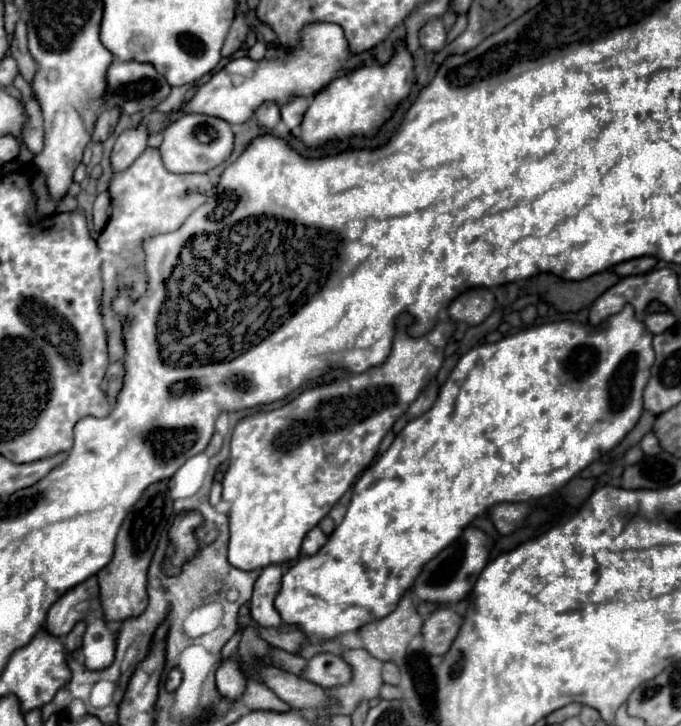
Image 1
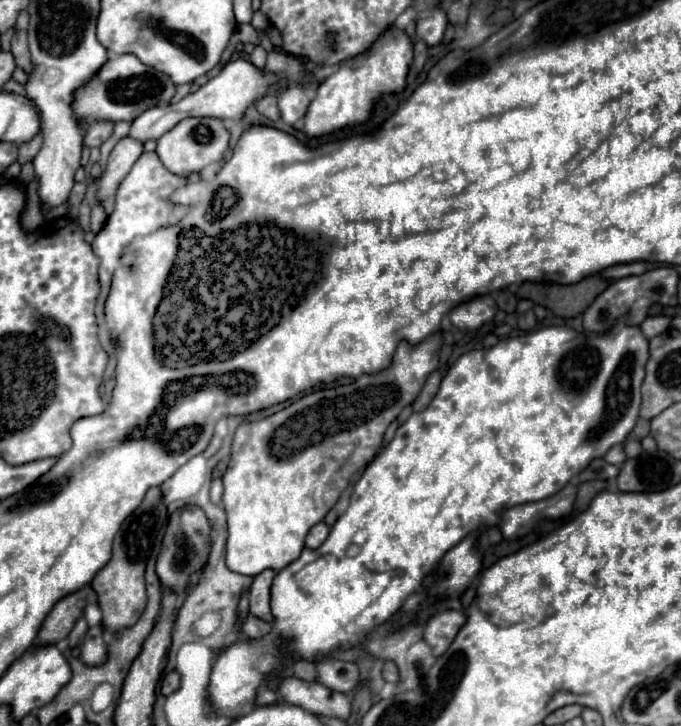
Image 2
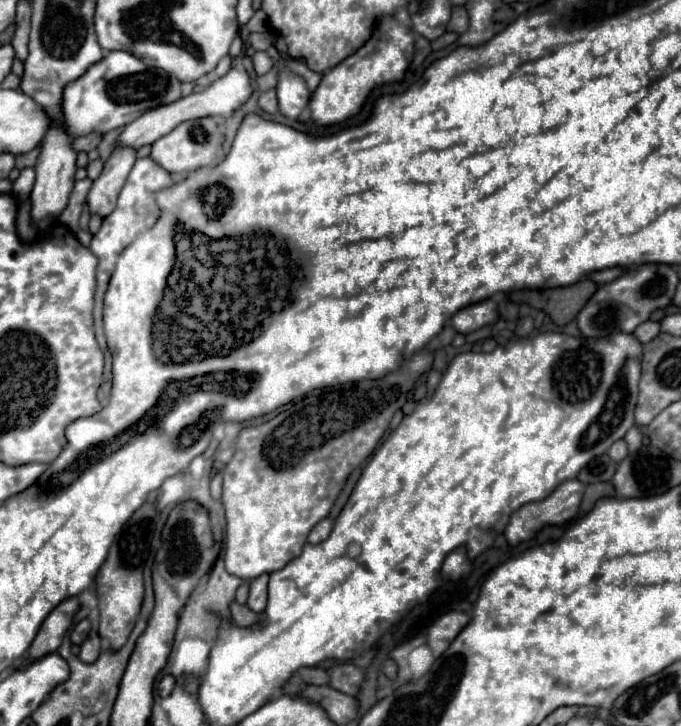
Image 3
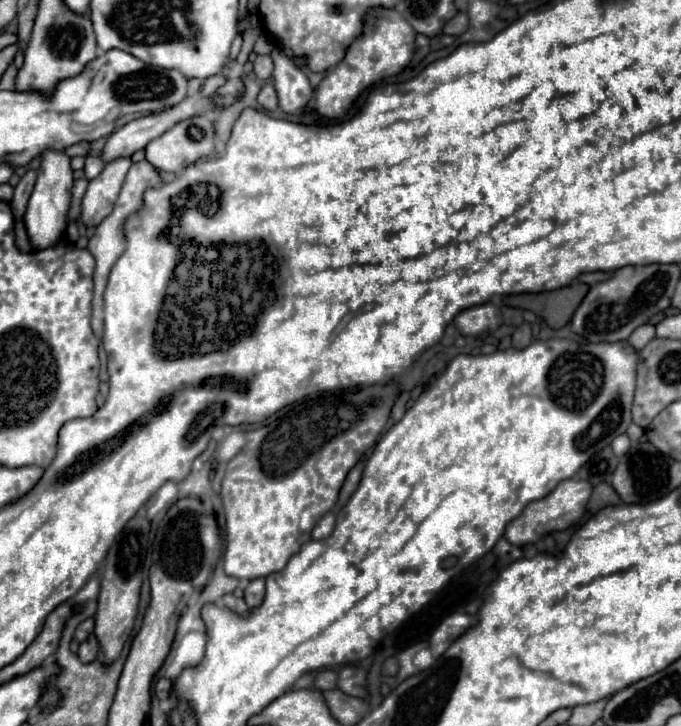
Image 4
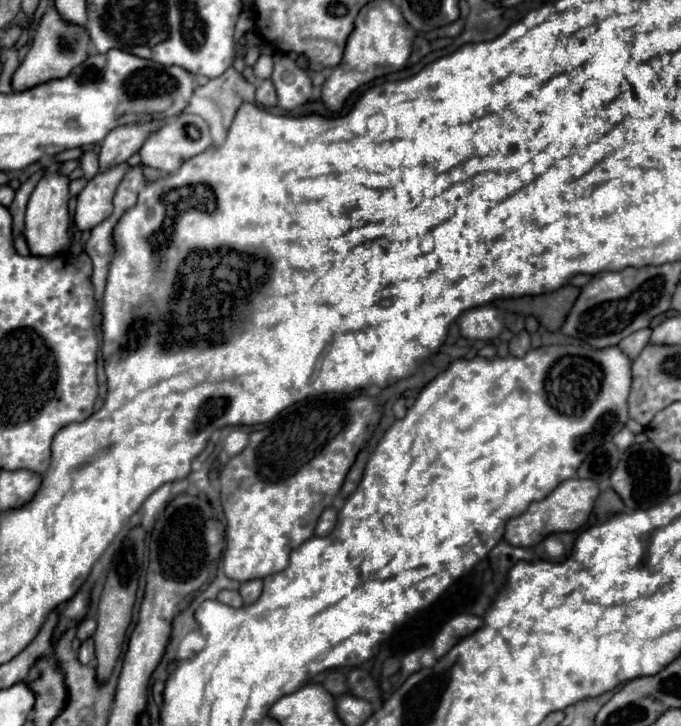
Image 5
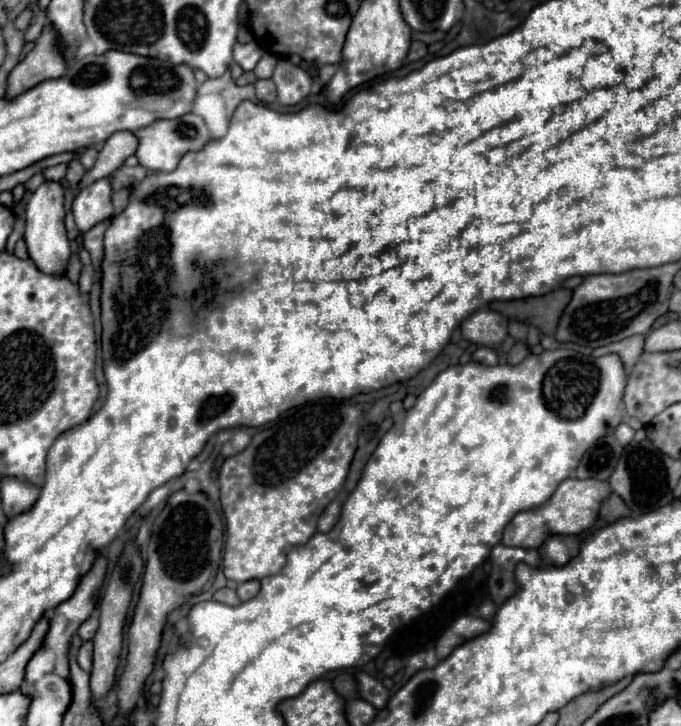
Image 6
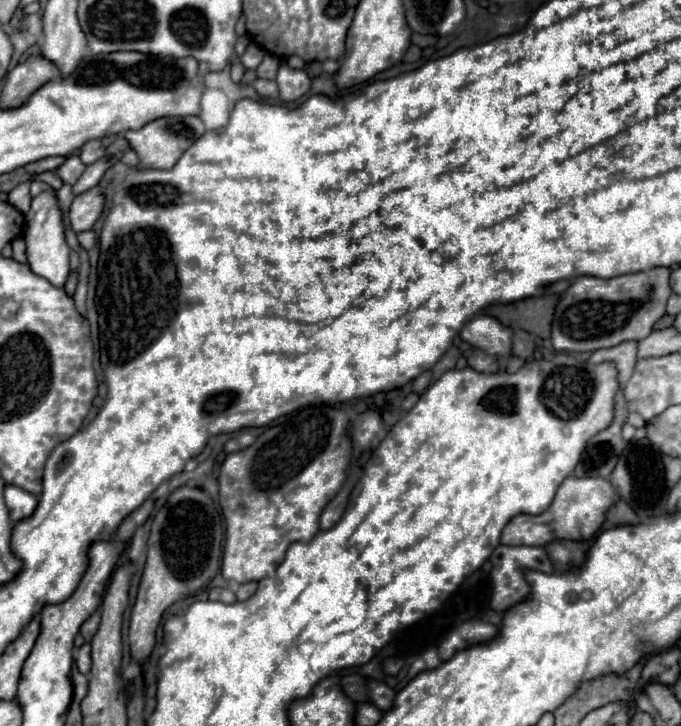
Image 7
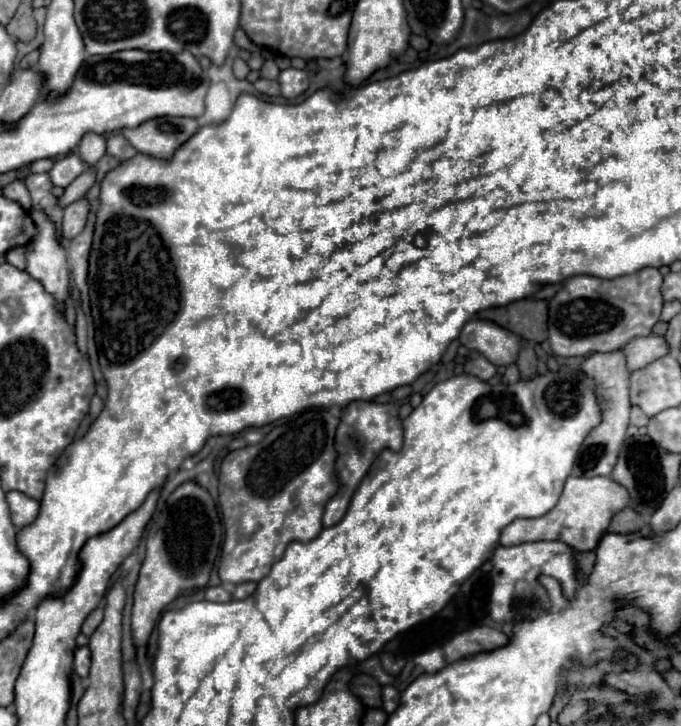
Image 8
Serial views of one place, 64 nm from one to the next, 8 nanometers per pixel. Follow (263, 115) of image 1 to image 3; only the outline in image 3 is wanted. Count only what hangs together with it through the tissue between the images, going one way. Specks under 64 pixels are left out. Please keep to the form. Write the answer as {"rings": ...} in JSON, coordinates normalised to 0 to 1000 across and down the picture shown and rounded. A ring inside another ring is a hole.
{"rings":[[[394,124],[385,127],[379,135],[379,146],[391,154],[391,157],[405,157],[408,154],[408,138],[405,138],[405,124]]]}

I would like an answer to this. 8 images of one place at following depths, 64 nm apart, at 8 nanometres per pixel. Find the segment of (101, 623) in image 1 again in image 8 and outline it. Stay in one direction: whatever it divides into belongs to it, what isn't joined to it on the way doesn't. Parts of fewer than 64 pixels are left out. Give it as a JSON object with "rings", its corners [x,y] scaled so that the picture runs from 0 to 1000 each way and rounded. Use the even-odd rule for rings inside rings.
{"rings":[[[120,890],[120,893],[112,895],[112,901],[109,901],[109,926],[120,934],[129,931],[129,926],[132,926],[132,895],[129,895],[129,890]]]}

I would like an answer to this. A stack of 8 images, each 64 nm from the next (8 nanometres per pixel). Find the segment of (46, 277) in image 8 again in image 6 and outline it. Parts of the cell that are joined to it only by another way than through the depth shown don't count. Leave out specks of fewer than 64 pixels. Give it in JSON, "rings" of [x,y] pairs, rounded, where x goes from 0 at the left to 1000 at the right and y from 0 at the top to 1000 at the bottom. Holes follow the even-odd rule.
{"rings":[[[68,248],[65,253],[59,253],[47,264],[47,270],[41,275],[41,284],[38,284],[38,320],[35,320],[41,350],[62,375],[91,377],[100,366],[103,333],[100,333],[100,325],[97,325],[97,314],[94,314],[94,298],[97,298],[94,256],[88,251]]]}

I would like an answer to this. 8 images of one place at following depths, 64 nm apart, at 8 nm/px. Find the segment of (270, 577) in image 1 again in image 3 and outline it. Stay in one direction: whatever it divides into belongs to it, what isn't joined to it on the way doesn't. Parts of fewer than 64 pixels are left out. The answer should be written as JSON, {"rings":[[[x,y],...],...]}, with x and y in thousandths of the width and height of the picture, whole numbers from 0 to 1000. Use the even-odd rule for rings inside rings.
{"rings":[[[385,791],[367,802],[367,821],[364,821],[364,837],[376,846],[385,846],[391,840],[391,818],[394,810],[394,791]]]}

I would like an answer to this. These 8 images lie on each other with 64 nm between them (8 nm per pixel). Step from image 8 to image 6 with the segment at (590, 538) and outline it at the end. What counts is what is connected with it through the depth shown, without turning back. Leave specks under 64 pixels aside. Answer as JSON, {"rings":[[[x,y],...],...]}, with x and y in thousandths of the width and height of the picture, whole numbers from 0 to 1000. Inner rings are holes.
{"rings":[[[834,658],[828,661],[816,678],[814,686],[808,686],[802,694],[784,700],[784,702],[772,702],[758,708],[743,730],[740,730],[740,741],[737,747],[743,752],[767,752],[767,755],[790,755],[808,736],[852,736],[858,730],[863,730],[875,711],[878,711],[878,700],[884,694],[884,689],[896,680],[893,669],[881,661],[849,661],[849,658]]]}

